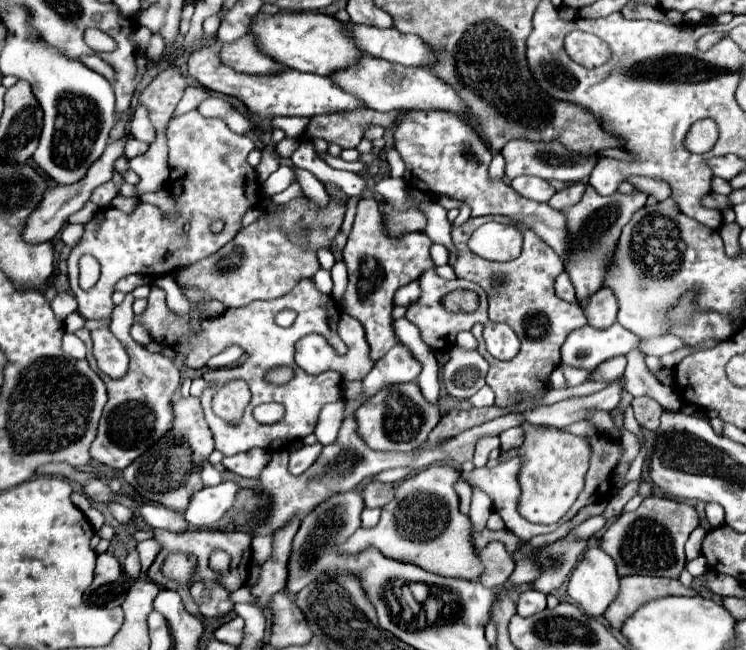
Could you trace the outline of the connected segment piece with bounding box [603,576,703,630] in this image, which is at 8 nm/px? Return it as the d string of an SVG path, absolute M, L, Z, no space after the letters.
M625 576L621 578L621 590L615 604L611 604L611 608L607 608L603 616L611 628L621 630L623 622L649 600L665 596L699 596L699 594L703 594L699 588L687 588L679 580L671 578Z

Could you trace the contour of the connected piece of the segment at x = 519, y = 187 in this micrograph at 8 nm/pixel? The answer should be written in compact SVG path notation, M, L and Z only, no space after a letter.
M519 176L509 182L521 196L527 196L537 202L549 202L549 198L557 192L547 180L535 176Z

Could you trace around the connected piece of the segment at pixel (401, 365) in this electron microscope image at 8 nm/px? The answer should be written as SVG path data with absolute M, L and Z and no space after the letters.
M395 346L381 360L377 360L375 368L365 376L363 388L367 396L375 396L379 390L403 382L415 382L421 372L421 362L411 354L407 346Z

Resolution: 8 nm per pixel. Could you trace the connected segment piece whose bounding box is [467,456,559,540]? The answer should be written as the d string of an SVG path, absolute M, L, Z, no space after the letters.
M515 456L513 460L509 460L509 462L505 462L505 464L497 464L495 468L475 468L473 472L467 474L467 480L469 480L471 486L483 488L483 490L491 496L493 508L495 508L495 512L503 518L507 530L511 530L511 532L513 532L515 536L519 536L521 540L531 540L533 536L553 532L555 528L559 528L559 524L553 524L553 526L539 526L539 524L527 522L517 511L518 499L521 493L518 484L518 473L521 468L521 462L523 462L523 458L521 458L521 456Z

